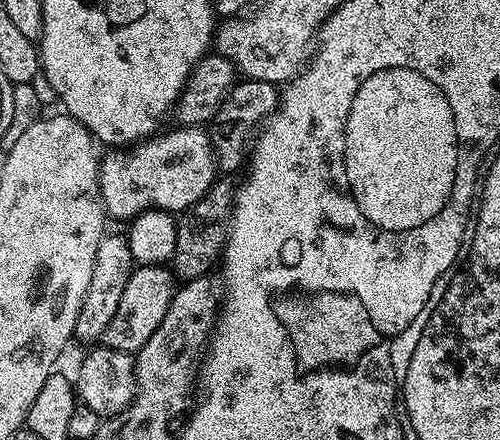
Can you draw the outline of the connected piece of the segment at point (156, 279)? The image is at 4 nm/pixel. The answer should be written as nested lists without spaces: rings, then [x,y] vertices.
[[[144,264],[136,267],[129,282],[125,282],[125,294],[121,294],[121,306],[117,306],[117,314],[113,314],[113,322],[105,330],[101,341],[102,347],[136,353],[149,342],[153,330],[161,326],[161,318],[169,310],[169,302],[175,296],[176,277],[170,267],[158,264]]]

